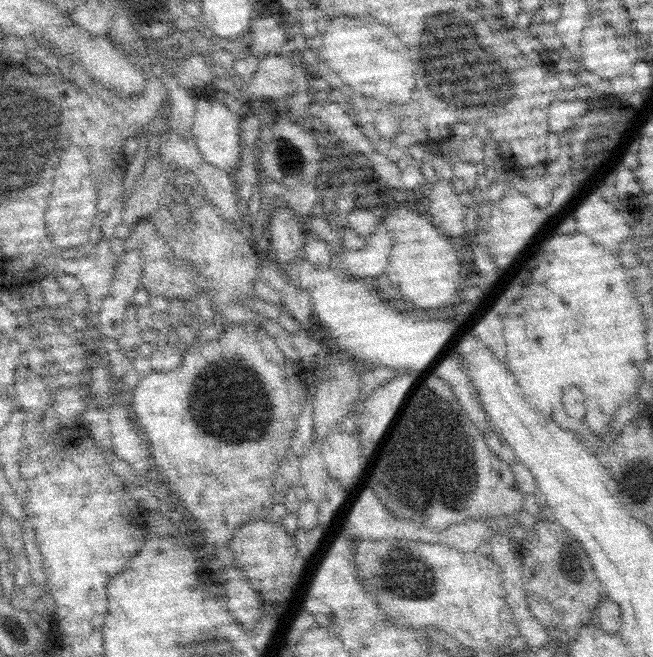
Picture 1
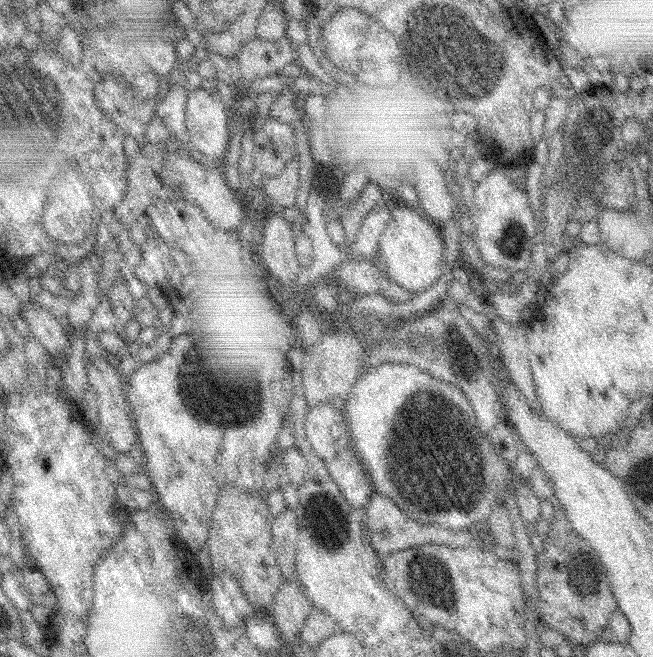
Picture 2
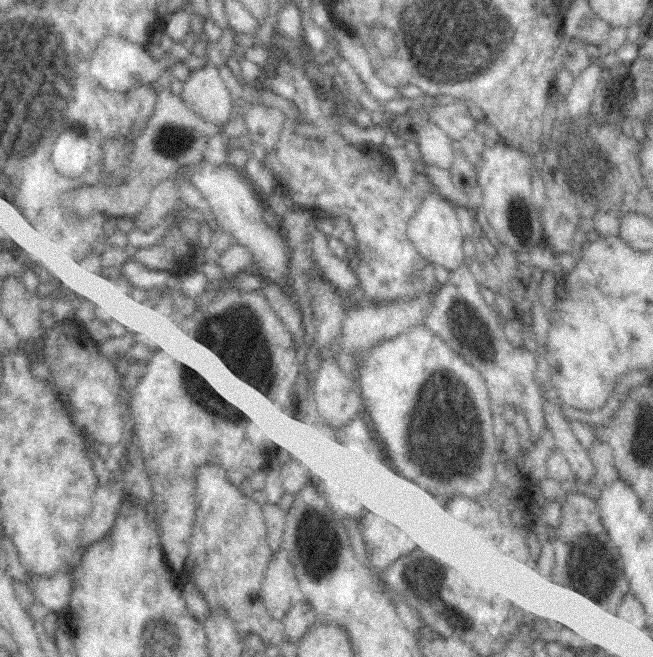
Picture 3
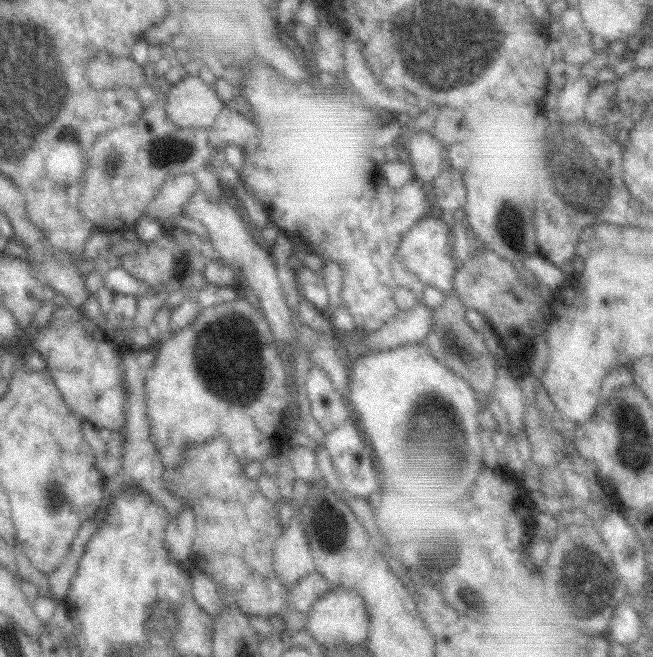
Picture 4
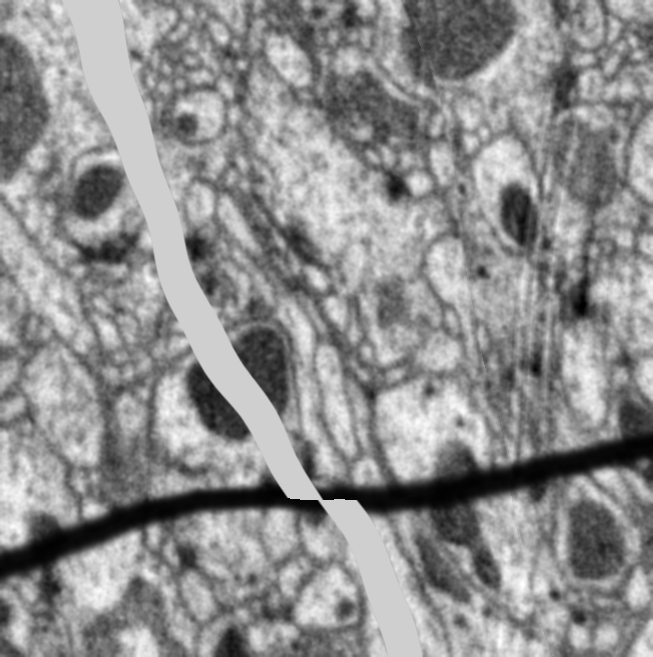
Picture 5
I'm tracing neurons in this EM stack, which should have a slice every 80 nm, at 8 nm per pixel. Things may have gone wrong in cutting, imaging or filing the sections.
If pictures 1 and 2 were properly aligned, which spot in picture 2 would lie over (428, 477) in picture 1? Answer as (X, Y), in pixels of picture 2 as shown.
(441, 486)

